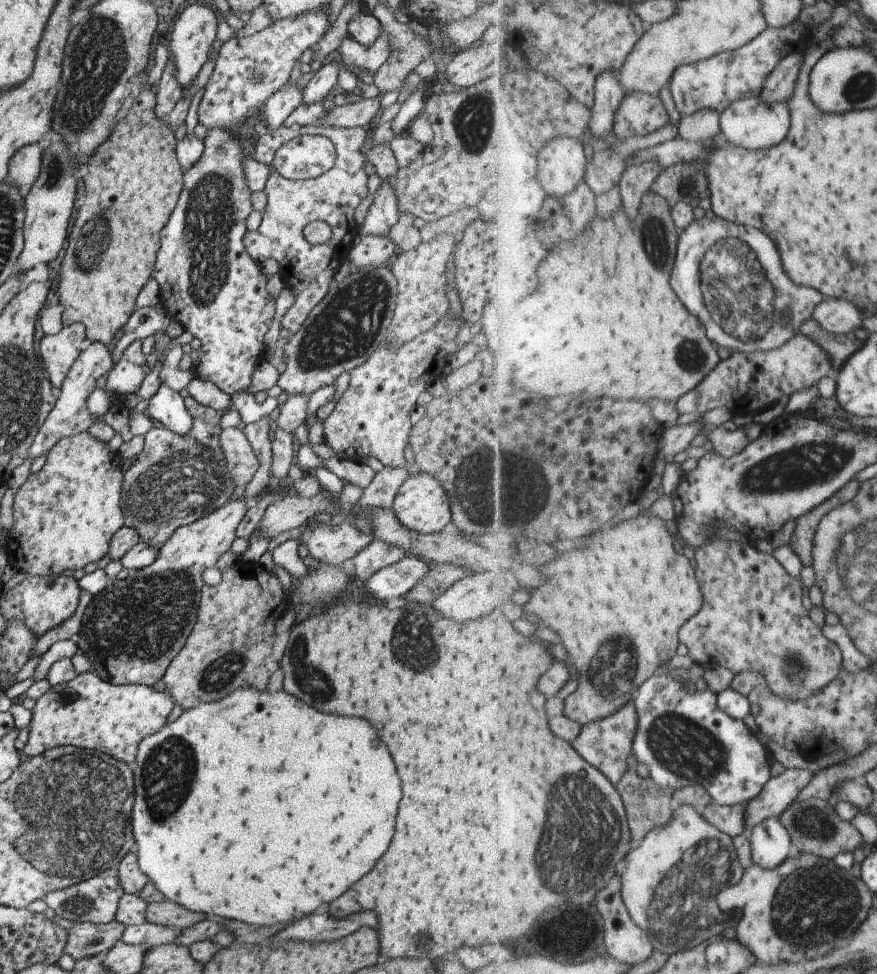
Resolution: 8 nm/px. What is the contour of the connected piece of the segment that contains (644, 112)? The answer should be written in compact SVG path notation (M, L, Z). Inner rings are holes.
M637 90L627 94L620 104L613 132L621 140L648 135L667 126L669 120L669 112L659 95Z

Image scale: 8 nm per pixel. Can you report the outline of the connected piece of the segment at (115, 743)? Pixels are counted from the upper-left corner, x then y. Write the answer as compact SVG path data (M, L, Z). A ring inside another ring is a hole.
M88 670L67 682L50 685L35 701L30 710L27 742L20 753L22 757L34 757L53 747L71 745L96 750L131 764L141 739L165 724L173 704L165 691L158 692L147 685L114 685Z

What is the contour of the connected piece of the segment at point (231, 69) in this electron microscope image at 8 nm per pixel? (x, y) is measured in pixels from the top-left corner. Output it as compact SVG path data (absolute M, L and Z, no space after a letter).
M325 5L322 9L305 11L294 17L276 20L274 23L269 23L260 31L249 32L245 37L231 37L216 50L217 54L215 54L212 75L205 86L203 86L204 93L197 111L198 122L203 124L207 129L211 127L225 127L240 140L240 145L244 150L242 165L246 185L251 192L259 192L259 190L262 190L267 182L268 172L270 171L267 165L258 163L252 158L253 144L250 142L250 136L253 130L252 122L254 121L254 112L257 109L261 110L262 104L269 98L269 95L287 82L287 78L291 74L291 68L293 68L293 62L299 59L302 52L308 47L313 48L323 34L331 27L329 20L327 20L328 12L328 6Z

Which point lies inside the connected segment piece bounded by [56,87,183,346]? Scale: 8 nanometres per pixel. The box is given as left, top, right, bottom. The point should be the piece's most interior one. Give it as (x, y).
(133, 181)

